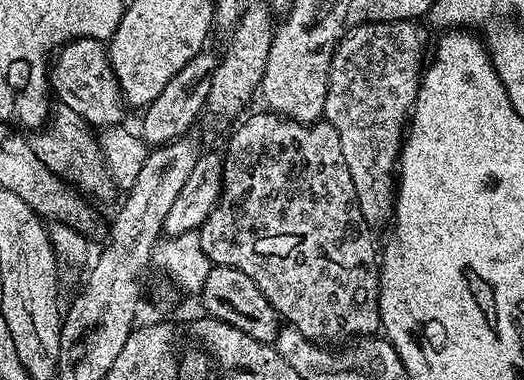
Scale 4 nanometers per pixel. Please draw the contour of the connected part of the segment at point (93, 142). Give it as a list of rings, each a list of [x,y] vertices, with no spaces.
[[[58,102],[52,118],[36,133],[30,134],[28,140],[35,149],[35,157],[39,157],[39,161],[43,161],[43,165],[47,165],[53,174],[64,177],[80,188],[94,191],[101,199],[107,198],[115,190],[114,180],[109,180],[109,171],[105,168],[107,160],[101,153],[98,136],[91,124],[75,113],[75,109],[67,109],[67,105]]]

